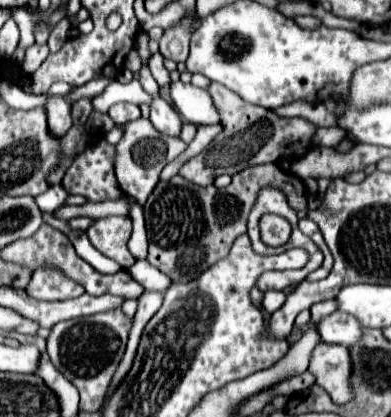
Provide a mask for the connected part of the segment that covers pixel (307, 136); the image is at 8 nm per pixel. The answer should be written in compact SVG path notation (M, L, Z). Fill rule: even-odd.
M217 82L207 86L207 92L213 98L213 104L219 112L221 132L215 138L215 146L205 148L201 154L191 158L179 174L187 180L193 180L199 186L209 186L221 174L237 174L249 166L265 164L265 162L281 162L281 160L299 160L309 150L315 148L313 136L319 126L305 118L281 118L273 110L247 104L235 92L229 92Z

